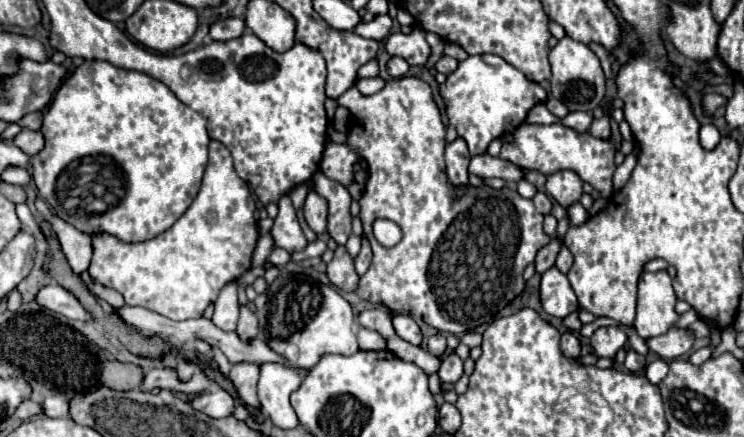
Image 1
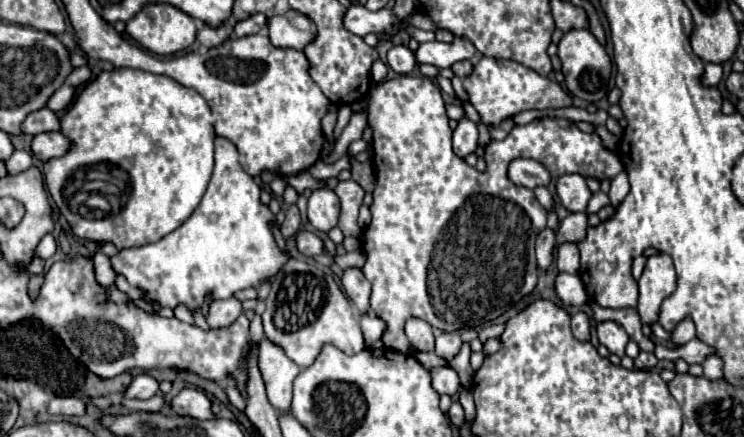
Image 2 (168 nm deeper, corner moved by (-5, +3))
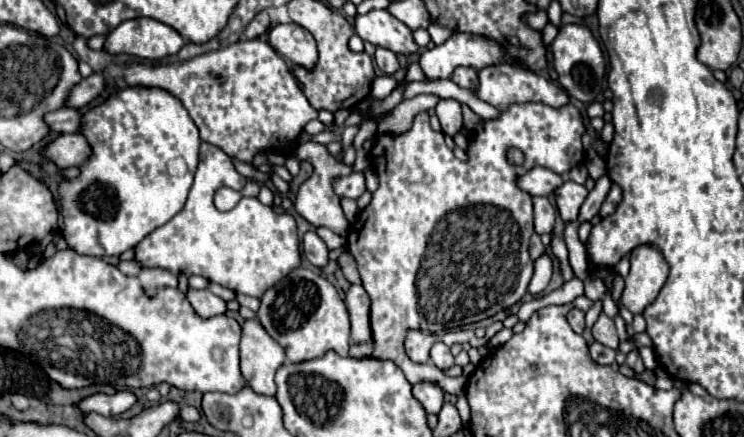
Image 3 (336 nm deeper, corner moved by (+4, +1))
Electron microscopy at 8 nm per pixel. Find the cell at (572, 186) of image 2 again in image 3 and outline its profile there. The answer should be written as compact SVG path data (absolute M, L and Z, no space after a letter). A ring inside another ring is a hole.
M565 181L561 187L555 189L555 203L559 207L559 213L563 217L563 221L573 221L579 213L581 203L587 197L587 189L575 181Z

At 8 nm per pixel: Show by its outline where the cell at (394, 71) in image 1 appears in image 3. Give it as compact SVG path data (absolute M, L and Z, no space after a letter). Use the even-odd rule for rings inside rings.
M377 47L375 63L377 63L377 67L379 67L385 75L393 75L393 73L399 69L397 55L395 55L393 51L389 51L389 49L383 49L383 47Z

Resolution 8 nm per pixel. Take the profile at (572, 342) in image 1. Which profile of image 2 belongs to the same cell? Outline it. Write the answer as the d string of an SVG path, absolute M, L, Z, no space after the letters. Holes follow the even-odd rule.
M576 313L572 317L572 333L576 339L580 341L588 341L590 339L590 317L586 313Z

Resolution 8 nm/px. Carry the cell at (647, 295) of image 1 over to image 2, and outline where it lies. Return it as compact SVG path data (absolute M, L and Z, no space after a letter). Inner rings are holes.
M658 253L648 257L642 277L638 279L638 315L642 323L652 325L658 321L662 301L676 289L676 271L672 257Z

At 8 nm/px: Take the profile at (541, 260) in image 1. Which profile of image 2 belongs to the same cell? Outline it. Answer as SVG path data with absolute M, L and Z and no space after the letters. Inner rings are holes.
M570 213L558 229L556 235L556 245L562 245L564 241L580 243L586 239L586 229L588 229L588 215L586 213Z

